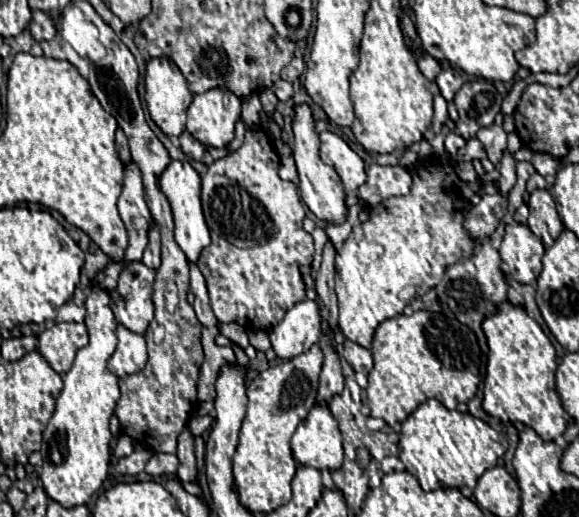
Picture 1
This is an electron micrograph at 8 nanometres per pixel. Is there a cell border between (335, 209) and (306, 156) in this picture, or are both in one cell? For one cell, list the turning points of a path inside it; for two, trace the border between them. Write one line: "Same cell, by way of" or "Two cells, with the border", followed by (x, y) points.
Same cell, by way of (316, 183)

